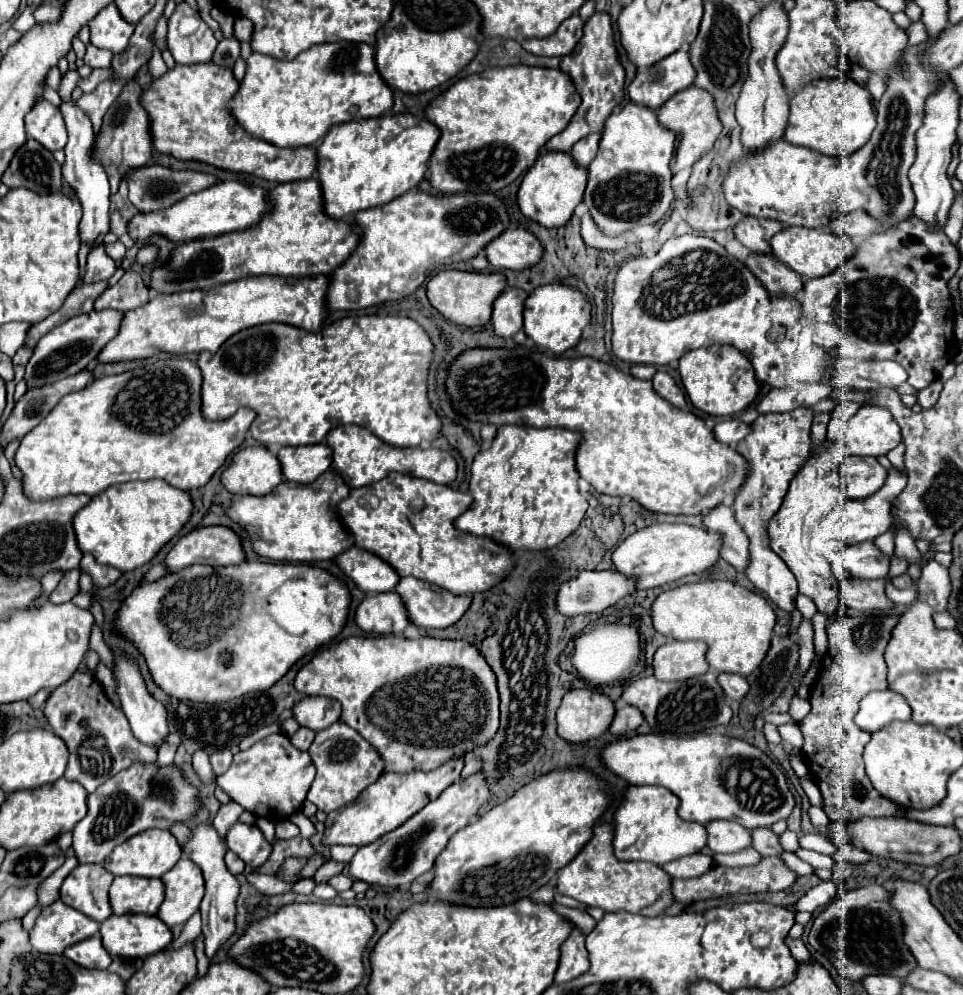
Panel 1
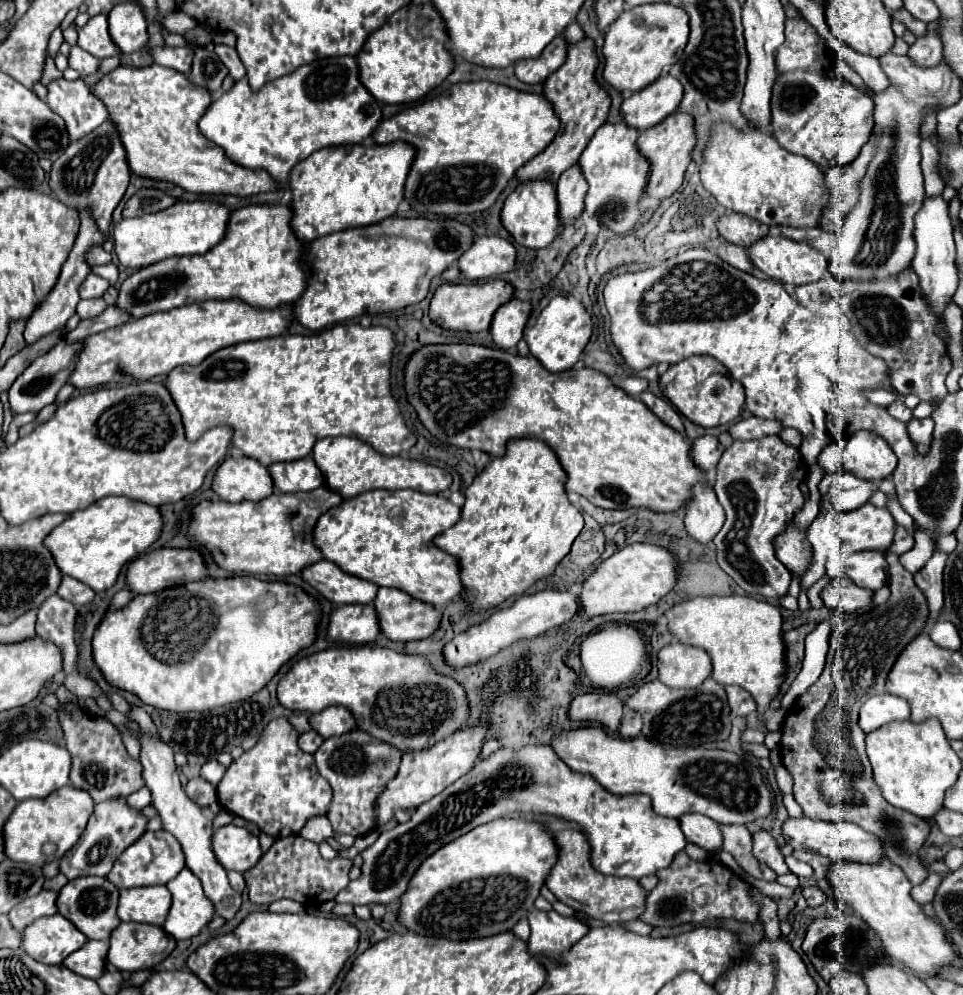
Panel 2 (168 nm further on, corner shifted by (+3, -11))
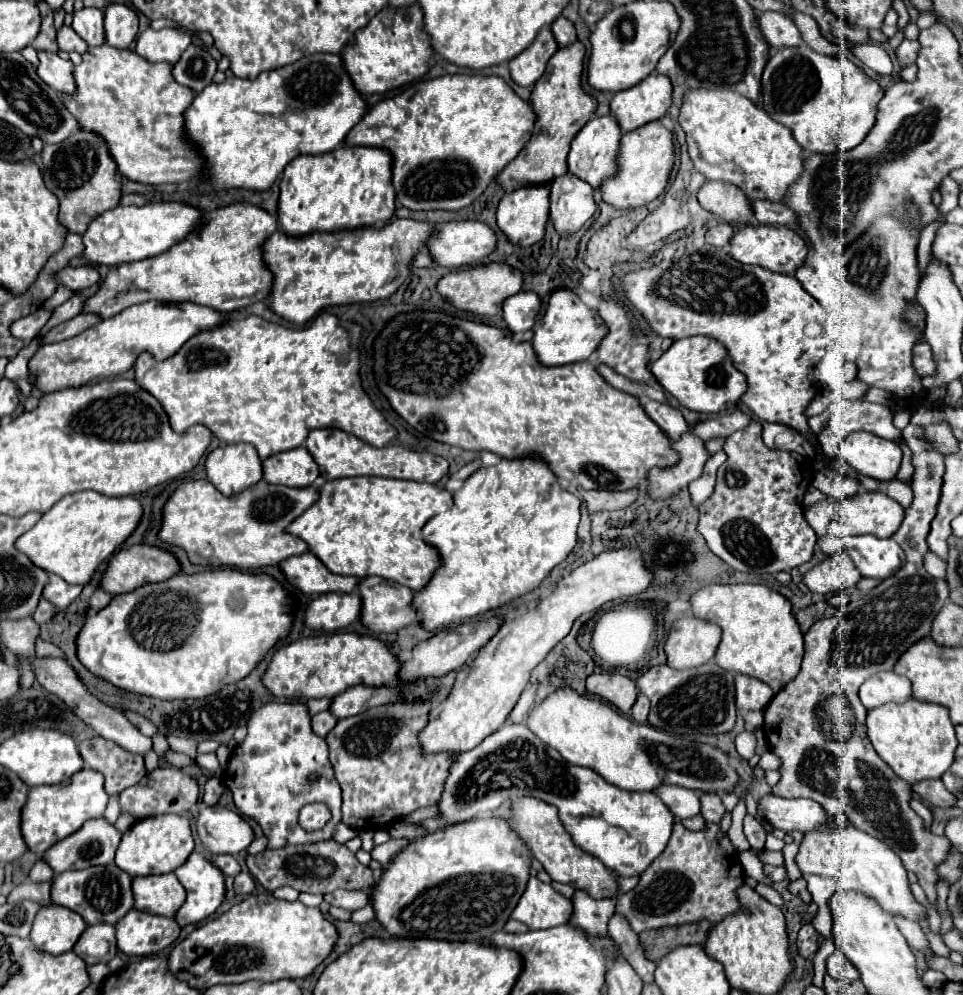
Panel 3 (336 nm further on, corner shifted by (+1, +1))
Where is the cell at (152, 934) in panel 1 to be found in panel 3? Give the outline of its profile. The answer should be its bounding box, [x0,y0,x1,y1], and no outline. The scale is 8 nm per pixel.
[114,908,180,956]

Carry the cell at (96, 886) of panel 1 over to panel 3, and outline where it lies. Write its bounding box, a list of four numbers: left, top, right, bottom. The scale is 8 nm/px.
[52,864,134,926]

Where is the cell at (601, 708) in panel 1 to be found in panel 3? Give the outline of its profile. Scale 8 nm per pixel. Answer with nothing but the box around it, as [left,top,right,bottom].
[586,674,636,714]

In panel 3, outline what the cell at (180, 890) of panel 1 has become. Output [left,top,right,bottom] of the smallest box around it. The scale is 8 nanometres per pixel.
[174,852,226,926]

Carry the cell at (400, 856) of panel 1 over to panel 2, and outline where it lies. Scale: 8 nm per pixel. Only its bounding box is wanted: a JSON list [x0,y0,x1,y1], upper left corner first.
[334,744,686,906]

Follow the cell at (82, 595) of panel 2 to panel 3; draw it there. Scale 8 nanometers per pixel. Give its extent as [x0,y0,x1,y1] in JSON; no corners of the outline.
[42,574,84,610]

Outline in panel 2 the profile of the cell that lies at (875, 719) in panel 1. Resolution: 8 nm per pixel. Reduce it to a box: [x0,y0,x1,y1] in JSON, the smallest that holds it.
[860,694,910,734]

